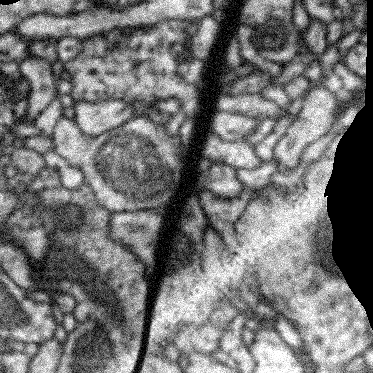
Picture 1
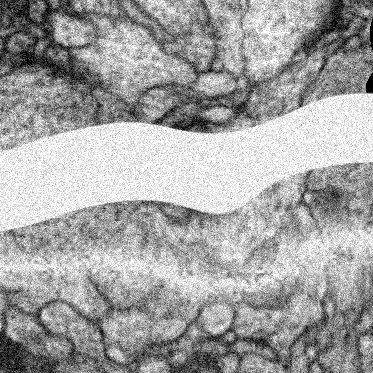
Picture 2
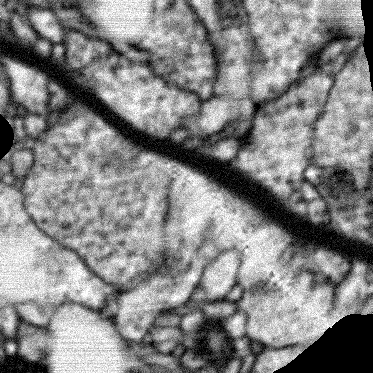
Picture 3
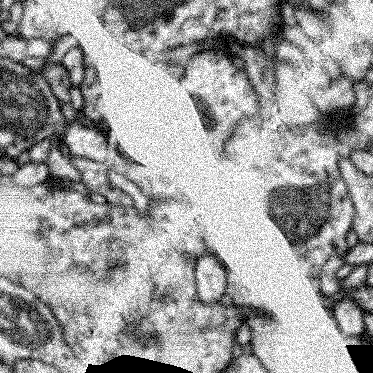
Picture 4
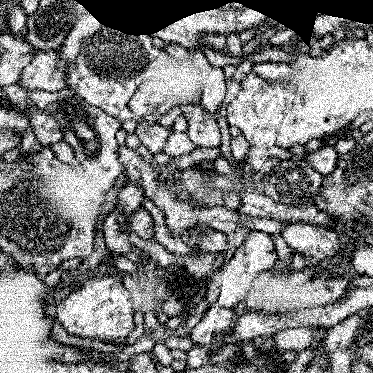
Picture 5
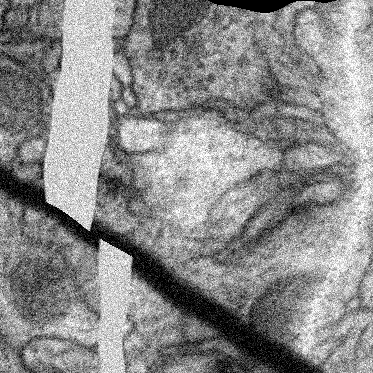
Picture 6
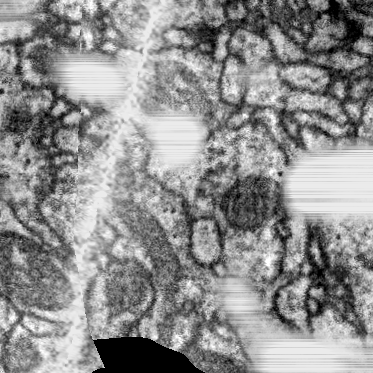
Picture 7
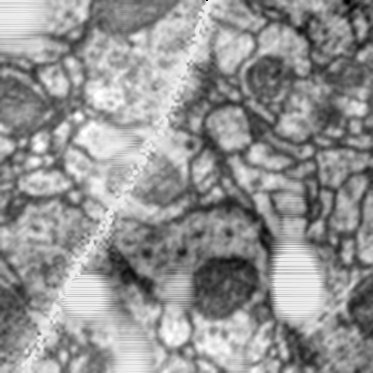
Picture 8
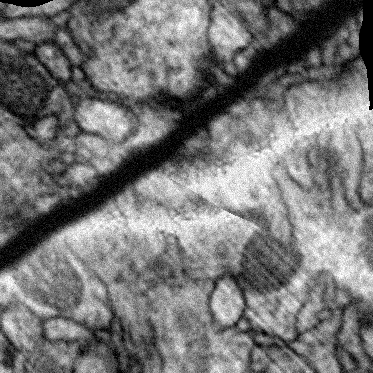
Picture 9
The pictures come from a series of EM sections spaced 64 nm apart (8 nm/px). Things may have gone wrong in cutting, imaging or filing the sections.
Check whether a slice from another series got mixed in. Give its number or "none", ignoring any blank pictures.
5

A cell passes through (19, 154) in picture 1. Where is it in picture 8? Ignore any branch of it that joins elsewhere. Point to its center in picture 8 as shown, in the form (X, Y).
(46, 183)

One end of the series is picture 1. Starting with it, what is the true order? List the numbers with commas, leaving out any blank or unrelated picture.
1, 7, 8, 9, 4, 6, 2, 3

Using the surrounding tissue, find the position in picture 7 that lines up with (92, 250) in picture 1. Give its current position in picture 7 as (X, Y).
(133, 183)

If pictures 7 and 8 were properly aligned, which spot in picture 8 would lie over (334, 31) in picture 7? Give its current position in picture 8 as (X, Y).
(308, 115)

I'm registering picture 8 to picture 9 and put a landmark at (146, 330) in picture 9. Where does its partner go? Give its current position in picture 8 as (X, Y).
(94, 354)

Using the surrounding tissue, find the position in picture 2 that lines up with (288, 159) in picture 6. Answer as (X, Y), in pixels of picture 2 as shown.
(200, 81)

